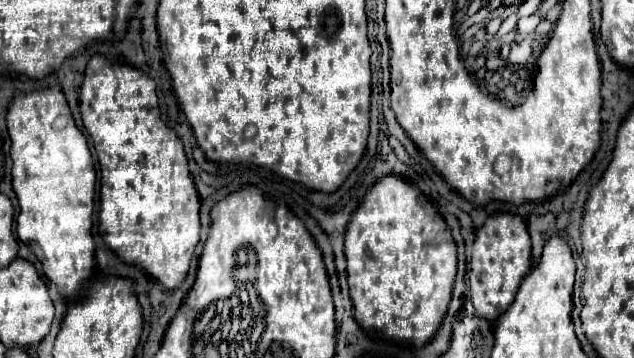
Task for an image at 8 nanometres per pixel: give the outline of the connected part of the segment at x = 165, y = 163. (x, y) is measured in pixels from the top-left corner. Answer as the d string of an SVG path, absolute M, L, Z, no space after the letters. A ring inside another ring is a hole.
M94 56L81 84L80 114L100 164L102 240L124 264L142 268L156 278L164 290L176 290L184 282L194 248L200 242L200 196L190 178L182 142L160 118L160 108L156 106L156 82L132 66L110 64L104 56Z

